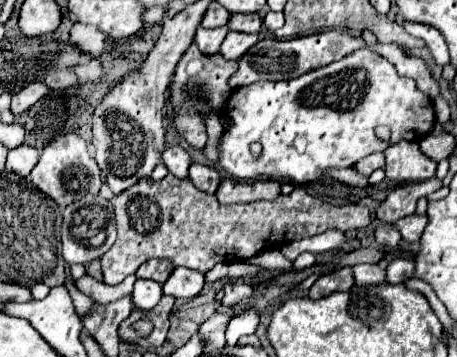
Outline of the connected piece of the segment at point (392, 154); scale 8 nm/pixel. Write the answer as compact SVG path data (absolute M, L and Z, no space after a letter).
M400 140L396 144L390 144L384 150L386 156L386 178L394 182L422 182L434 176L436 162L426 158L418 142Z

